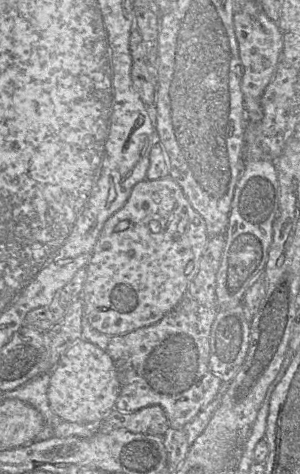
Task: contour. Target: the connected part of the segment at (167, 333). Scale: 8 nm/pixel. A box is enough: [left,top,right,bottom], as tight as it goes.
[107,234,225,428]

